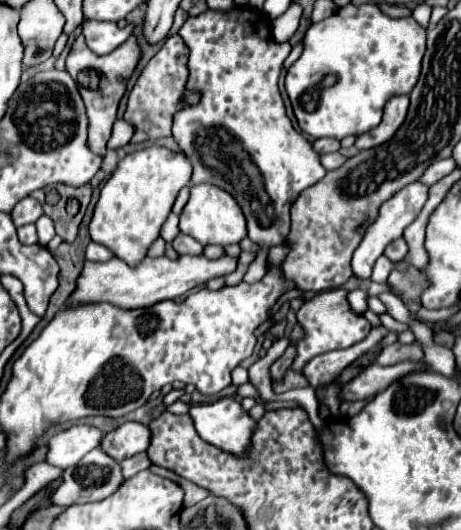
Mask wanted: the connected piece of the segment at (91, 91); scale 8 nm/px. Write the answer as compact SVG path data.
M81 35L71 45L71 51L69 51L67 61L65 61L67 73L77 83L79 93L85 101L87 117L89 117L89 147L91 147L91 151L95 151L99 155L105 155L105 151L107 151L107 141L111 137L111 127L113 127L115 117L117 117L119 101L125 93L127 79L133 75L139 59L141 59L141 47L137 45L137 39L133 35L107 55L95 55L85 45L85 39Z

